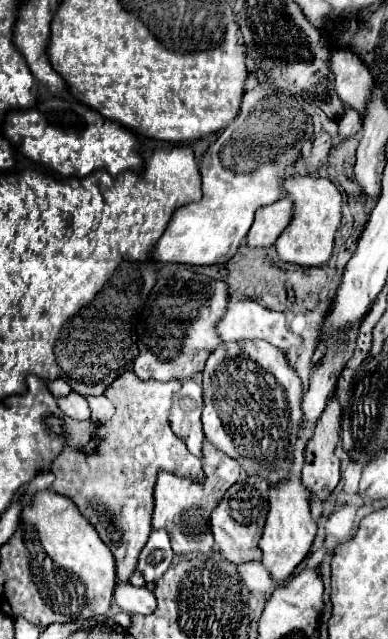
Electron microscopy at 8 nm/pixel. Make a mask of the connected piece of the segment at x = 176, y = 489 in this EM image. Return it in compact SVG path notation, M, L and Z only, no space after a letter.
M209 441L203 443L201 463L205 473L201 483L165 471L159 471L159 479L155 481L155 509L151 523L155 529L165 529L169 533L171 547L177 555L201 555L211 551L215 541L209 525L209 515L215 509L217 501L223 499L223 493L241 477L239 463L225 453L219 453L219 449L215 449L215 445L211 445Z

